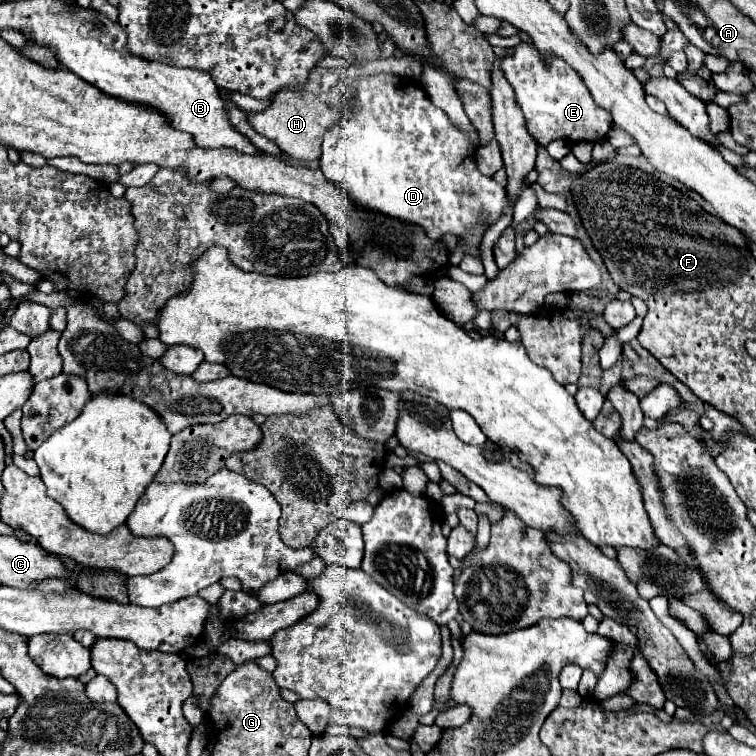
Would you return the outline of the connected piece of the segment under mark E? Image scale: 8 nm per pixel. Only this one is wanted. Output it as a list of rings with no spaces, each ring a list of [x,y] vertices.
[[[521,42],[501,58],[499,66],[517,94],[529,134],[539,144],[545,146],[557,138],[569,138],[573,142],[597,142],[603,140],[611,130],[611,114],[593,102],[591,92],[587,90],[581,76],[561,58],[553,54],[543,56],[533,44]]]

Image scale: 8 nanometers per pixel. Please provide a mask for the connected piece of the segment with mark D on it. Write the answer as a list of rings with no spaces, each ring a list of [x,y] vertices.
[[[395,74],[361,78],[357,84],[355,106],[355,116],[331,126],[329,134],[325,134],[319,160],[323,176],[337,184],[351,204],[395,220],[413,222],[421,226],[431,240],[439,240],[447,232],[461,236],[477,226],[481,218],[497,222],[505,208],[505,186],[477,170],[475,146],[449,122],[447,114],[427,98],[419,84]]]

